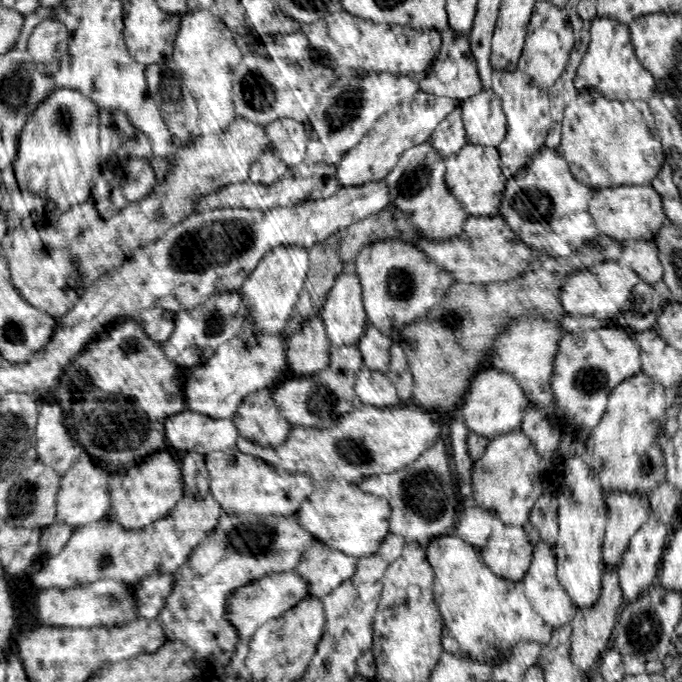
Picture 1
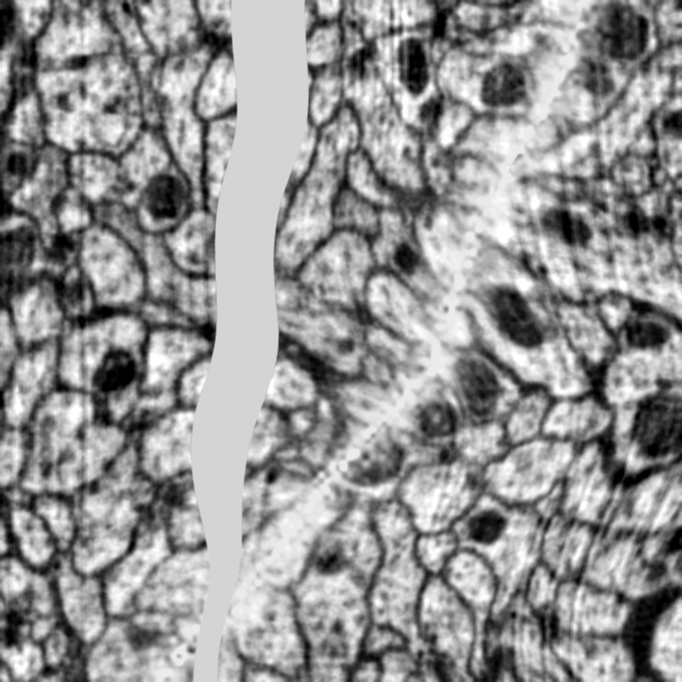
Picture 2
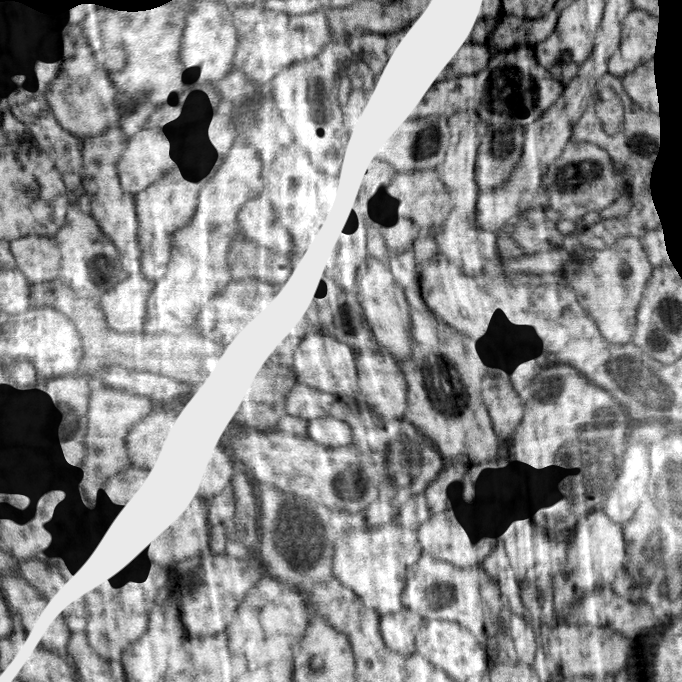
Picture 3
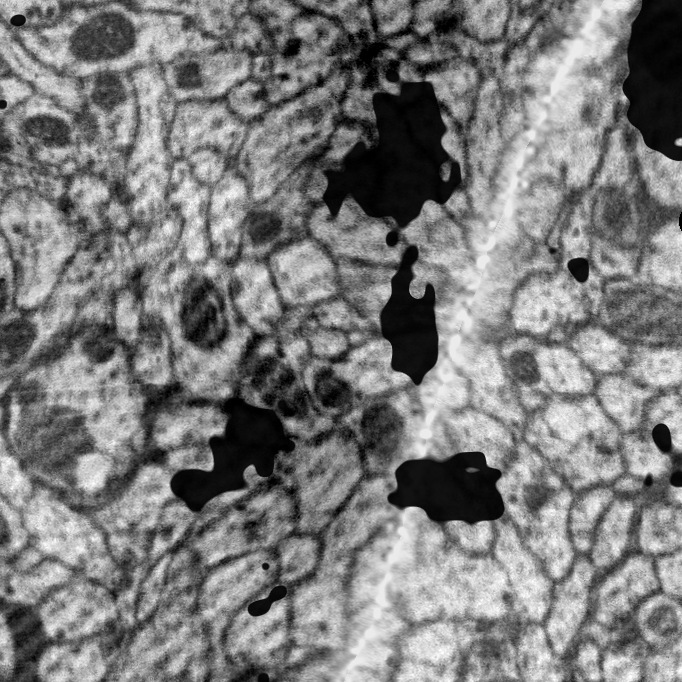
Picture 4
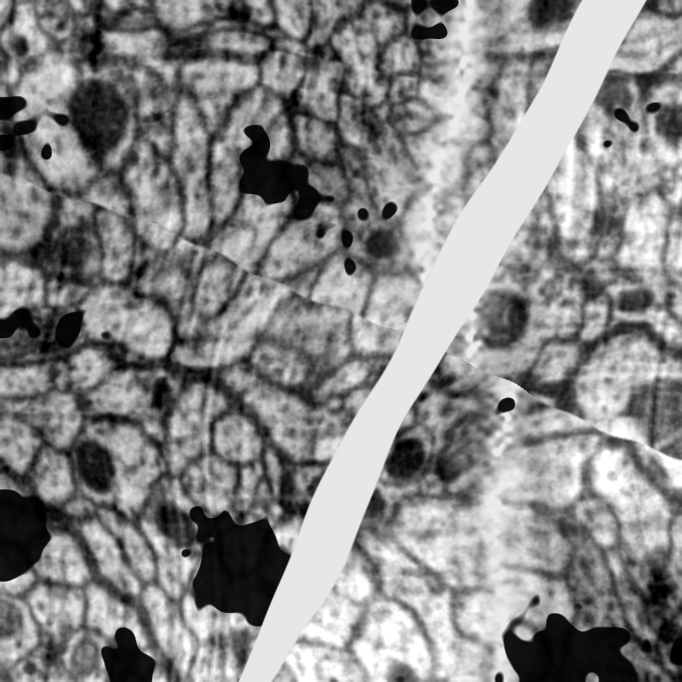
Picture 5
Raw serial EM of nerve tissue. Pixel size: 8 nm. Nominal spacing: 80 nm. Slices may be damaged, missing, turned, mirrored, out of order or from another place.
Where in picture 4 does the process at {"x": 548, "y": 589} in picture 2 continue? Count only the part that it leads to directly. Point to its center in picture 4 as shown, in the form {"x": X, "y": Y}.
{"x": 148, "y": 594}

